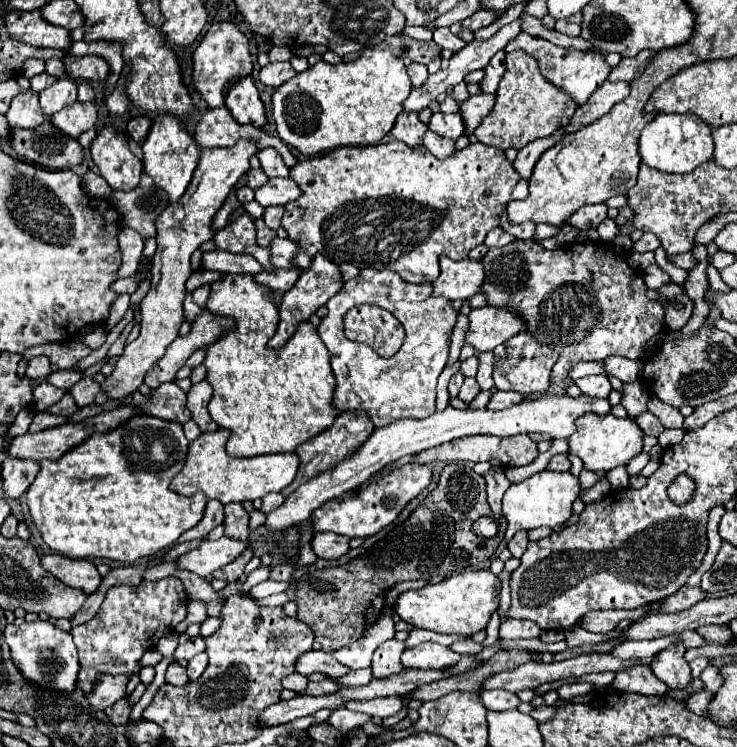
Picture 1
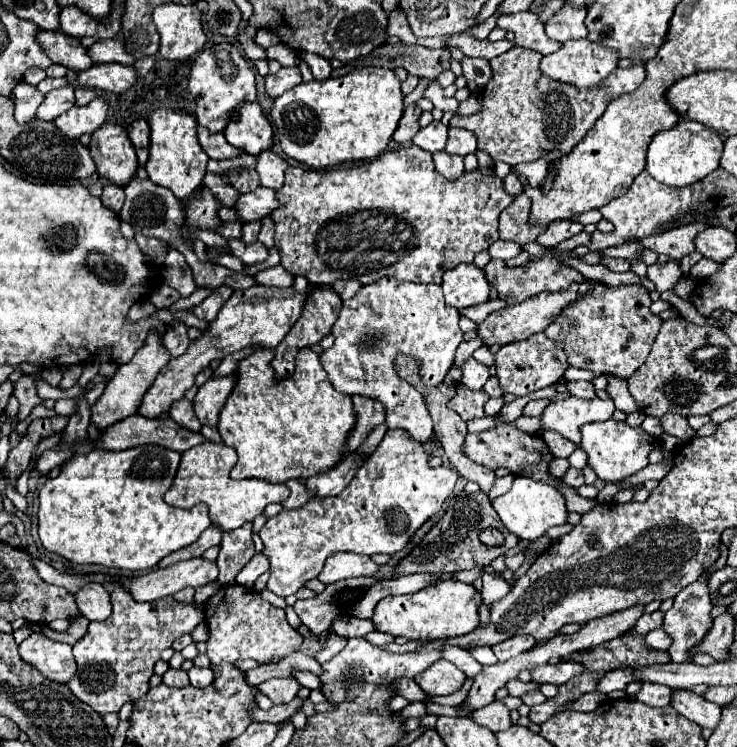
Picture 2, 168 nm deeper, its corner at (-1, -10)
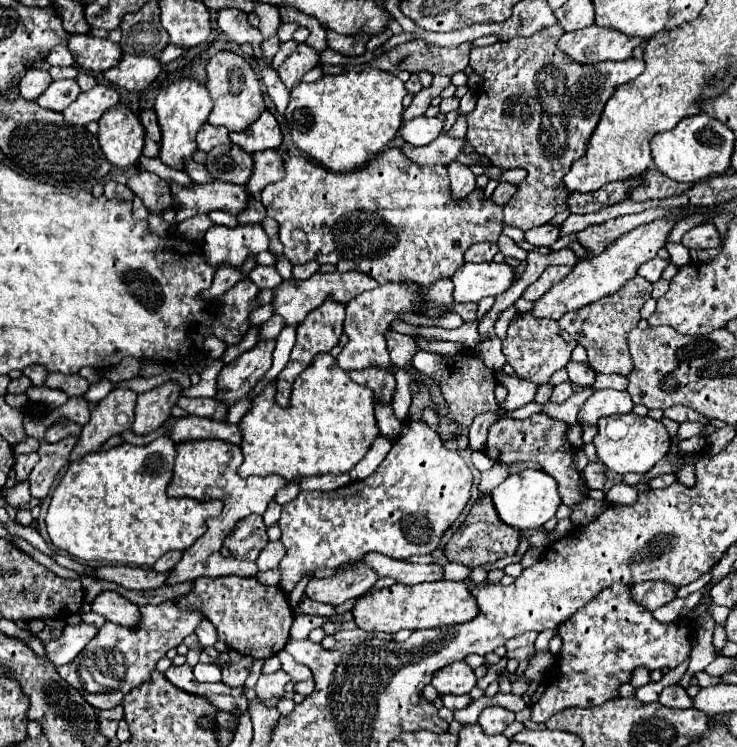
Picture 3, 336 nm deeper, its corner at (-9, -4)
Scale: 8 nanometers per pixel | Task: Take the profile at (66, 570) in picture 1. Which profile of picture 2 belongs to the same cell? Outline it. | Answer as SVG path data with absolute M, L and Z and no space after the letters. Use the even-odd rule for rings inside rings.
M99 583L83 585L81 591L75 595L75 601L81 615L87 617L89 621L105 621L113 613L109 593Z

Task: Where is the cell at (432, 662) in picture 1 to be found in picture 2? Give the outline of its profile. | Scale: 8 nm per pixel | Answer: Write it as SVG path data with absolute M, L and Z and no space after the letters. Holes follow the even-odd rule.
M445 659L433 663L423 675L415 677L415 683L429 695L451 695L463 687L463 681L465 673Z

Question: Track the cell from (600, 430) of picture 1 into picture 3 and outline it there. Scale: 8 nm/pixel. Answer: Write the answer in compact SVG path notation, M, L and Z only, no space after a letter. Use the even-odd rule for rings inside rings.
M625 413L625 415L619 415L619 417L603 417L597 421L597 437L593 441L595 449L597 449L597 455L601 459L601 463L613 471L613 473L647 473L659 459L663 459L667 453L669 453L669 447L671 447L671 437L667 433L667 429L663 427L661 421L653 421L651 417L639 417L635 413Z

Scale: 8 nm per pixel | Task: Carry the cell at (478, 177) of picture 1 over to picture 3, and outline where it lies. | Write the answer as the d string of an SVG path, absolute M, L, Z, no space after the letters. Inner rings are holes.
M387 147L381 153L377 153L377 157L373 157L365 167L349 171L349 173L335 173L311 159L305 157L289 157L285 161L285 179L277 181L273 185L267 185L261 193L261 201L267 209L267 215L273 217L279 223L279 239L285 247L283 255L293 263L293 265L303 265L307 261L319 261L319 265L329 263L335 265L337 271L359 271L359 273L367 273L369 277L373 277L379 285L387 283L387 281L417 281L419 285L433 285L437 279L441 277L451 277L461 265L465 265L465 251L473 245L473 243L481 243L481 241L489 241L489 243L497 243L497 237L503 233L503 205L497 205L495 201L485 199L485 193L481 187L475 187L465 199L453 199L451 197L451 183L449 183L449 175L447 175L447 167L445 165L419 165L413 163L399 147Z

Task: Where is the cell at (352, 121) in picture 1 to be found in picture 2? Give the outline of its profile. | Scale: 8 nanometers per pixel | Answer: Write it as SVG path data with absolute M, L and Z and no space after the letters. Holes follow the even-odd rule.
M363 67L363 69L355 69L345 77L337 77L337 79L329 77L325 81L301 83L285 91L281 97L277 97L271 109L271 117L277 127L281 149L291 159L307 165L309 169L329 169L341 163L371 161L379 157L387 149L401 115L403 115L401 81L395 77L391 69L385 67Z

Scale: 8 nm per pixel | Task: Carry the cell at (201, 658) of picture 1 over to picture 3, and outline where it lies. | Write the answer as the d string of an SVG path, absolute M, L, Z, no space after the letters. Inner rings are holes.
M197 663L193 667L193 673L195 673L197 681L209 681L209 683L221 681L221 665L217 665L217 663L209 663L209 665Z

